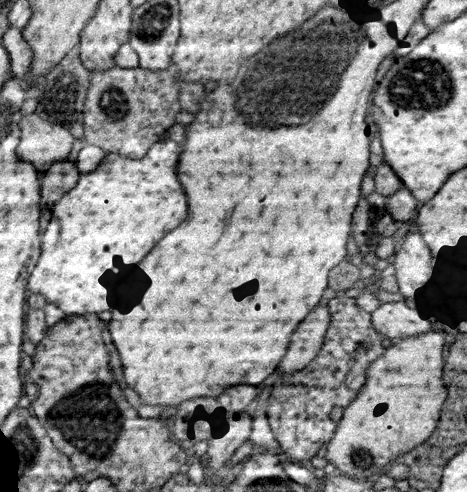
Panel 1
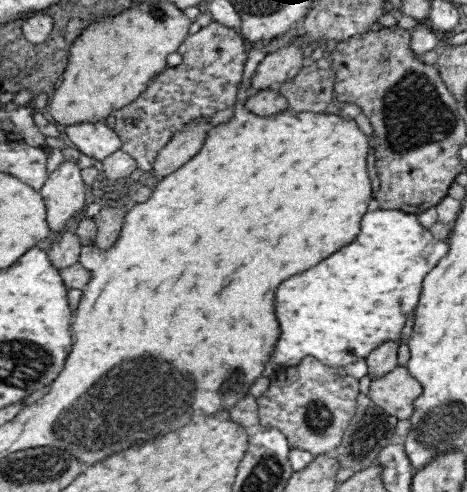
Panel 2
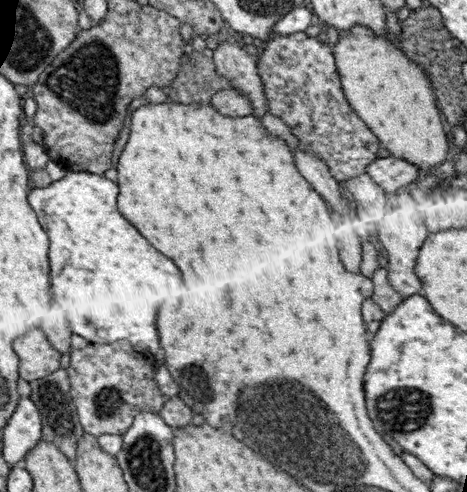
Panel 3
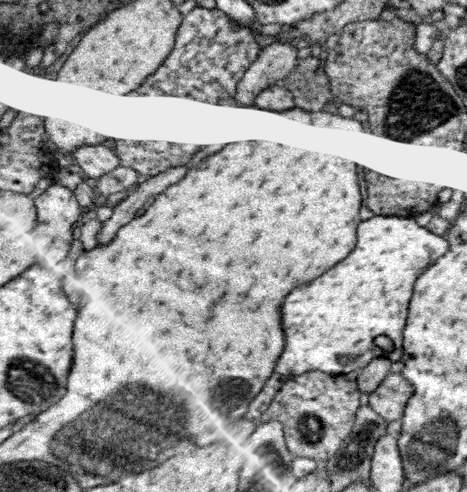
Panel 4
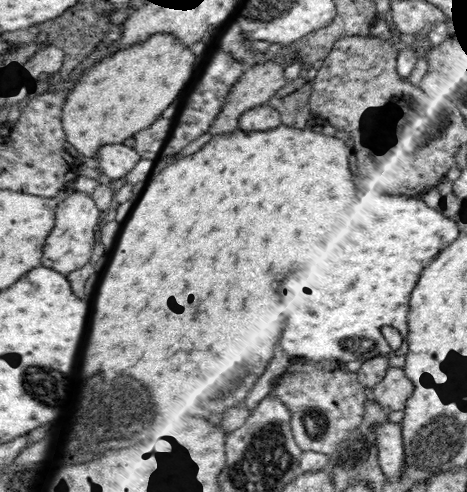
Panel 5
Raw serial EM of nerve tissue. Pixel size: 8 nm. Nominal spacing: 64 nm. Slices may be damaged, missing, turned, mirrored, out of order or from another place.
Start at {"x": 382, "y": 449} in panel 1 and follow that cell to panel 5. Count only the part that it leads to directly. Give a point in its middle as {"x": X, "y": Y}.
{"x": 123, "y": 96}

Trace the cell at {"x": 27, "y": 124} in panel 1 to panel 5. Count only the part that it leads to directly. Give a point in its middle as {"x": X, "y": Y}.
{"x": 393, "y": 393}

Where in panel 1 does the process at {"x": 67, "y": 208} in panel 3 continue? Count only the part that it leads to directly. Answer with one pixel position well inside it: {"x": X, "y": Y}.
{"x": 99, "y": 230}

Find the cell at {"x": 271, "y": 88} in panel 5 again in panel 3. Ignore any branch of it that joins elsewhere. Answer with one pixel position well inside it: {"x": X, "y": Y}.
{"x": 234, "y": 62}

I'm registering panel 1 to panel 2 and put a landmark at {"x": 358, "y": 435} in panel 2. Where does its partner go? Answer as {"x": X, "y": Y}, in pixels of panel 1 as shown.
{"x": 69, "y": 90}

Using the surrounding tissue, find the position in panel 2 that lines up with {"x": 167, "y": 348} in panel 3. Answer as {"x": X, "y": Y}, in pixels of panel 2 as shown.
{"x": 270, "y": 357}

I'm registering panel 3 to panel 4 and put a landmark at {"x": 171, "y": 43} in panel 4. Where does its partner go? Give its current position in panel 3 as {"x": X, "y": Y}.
{"x": 340, "y": 81}

